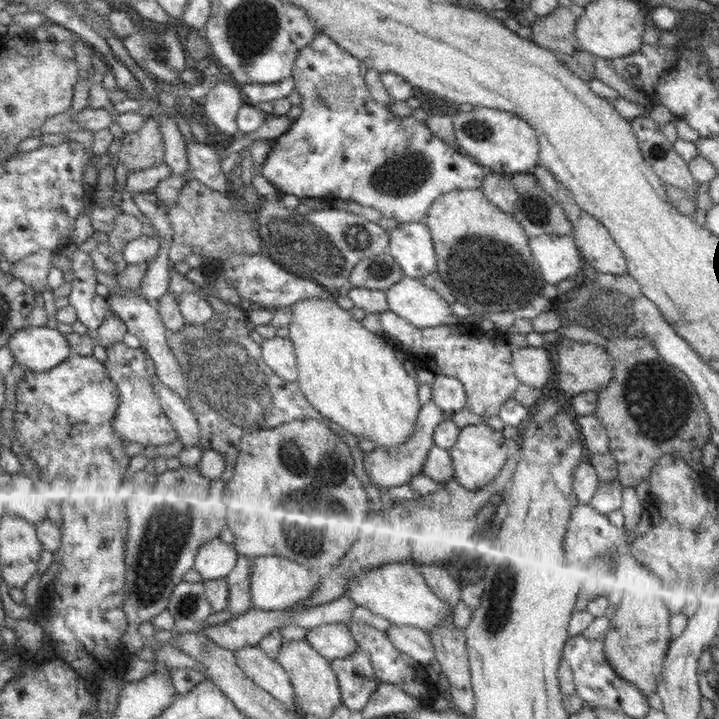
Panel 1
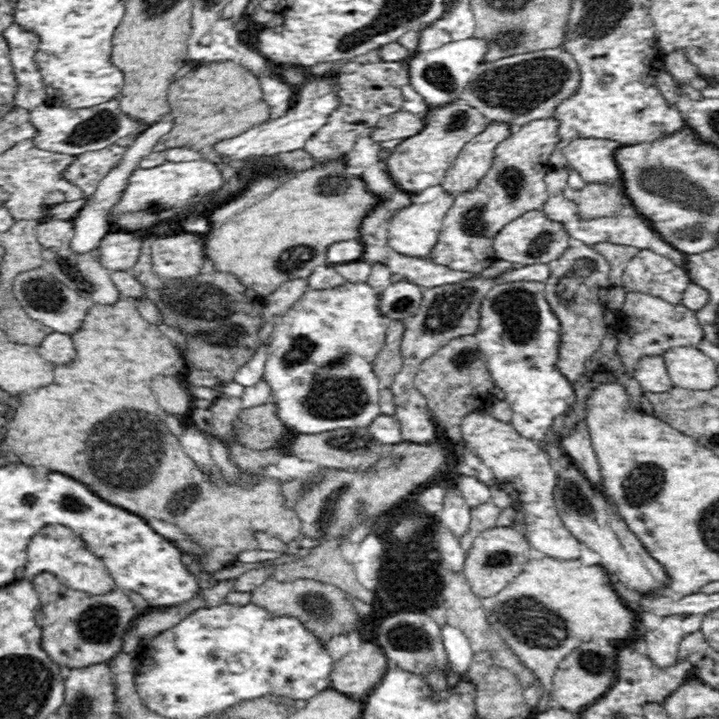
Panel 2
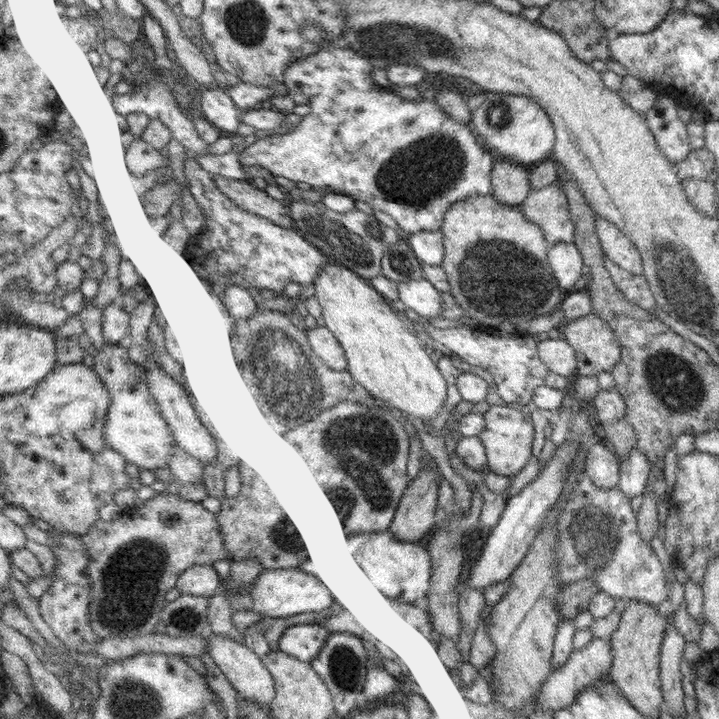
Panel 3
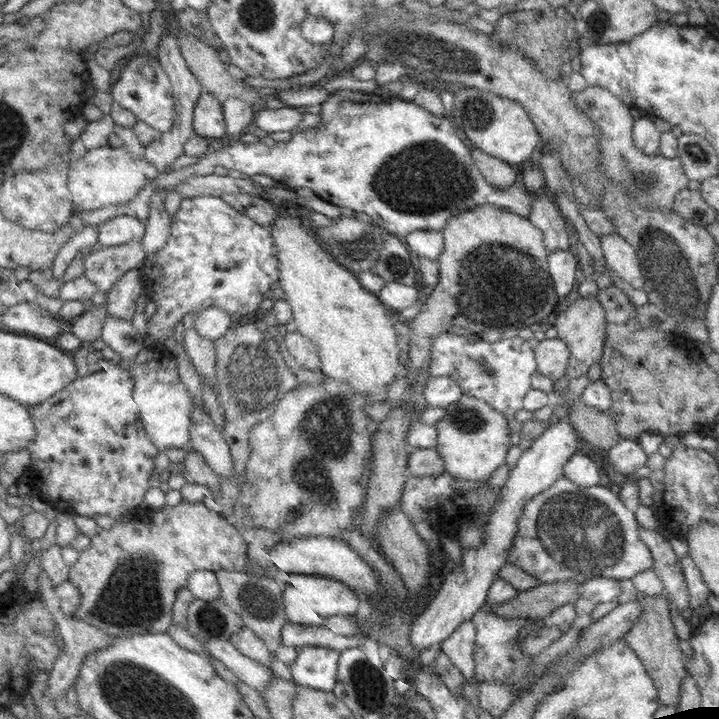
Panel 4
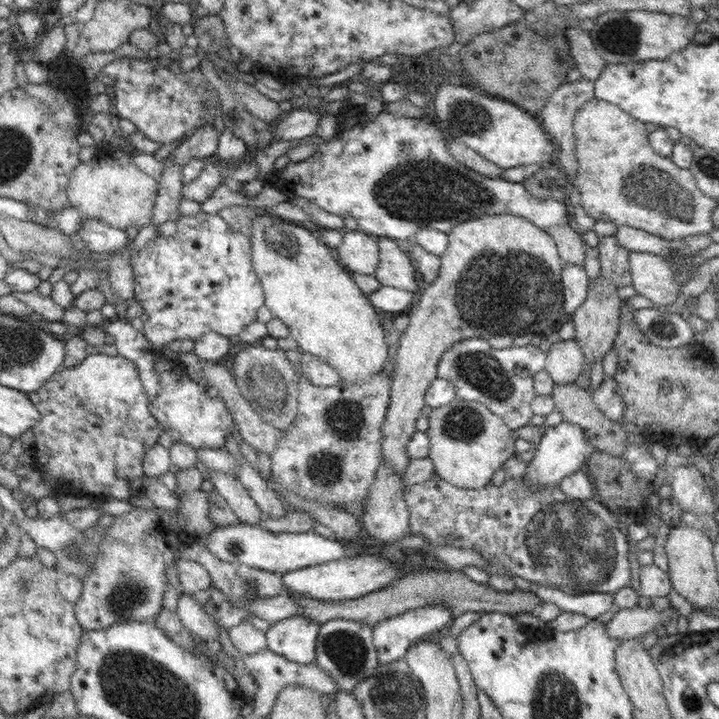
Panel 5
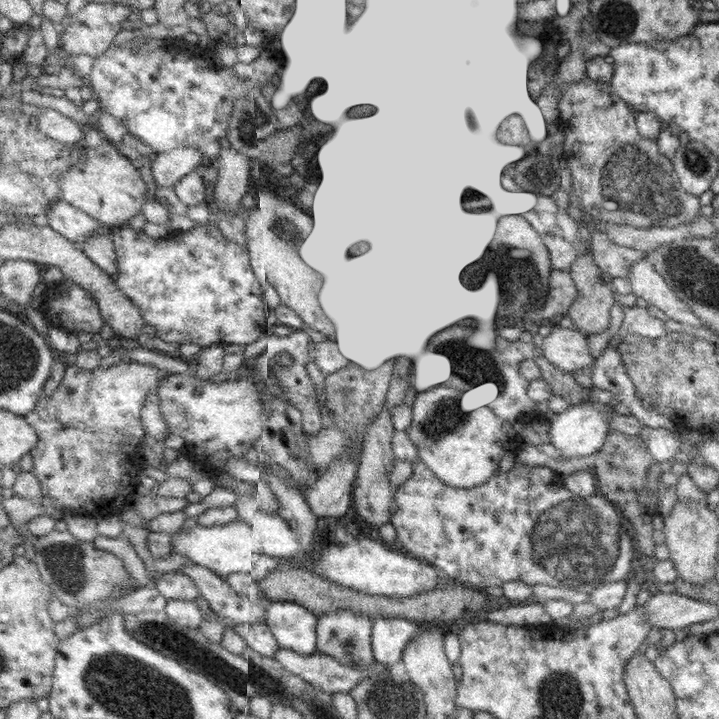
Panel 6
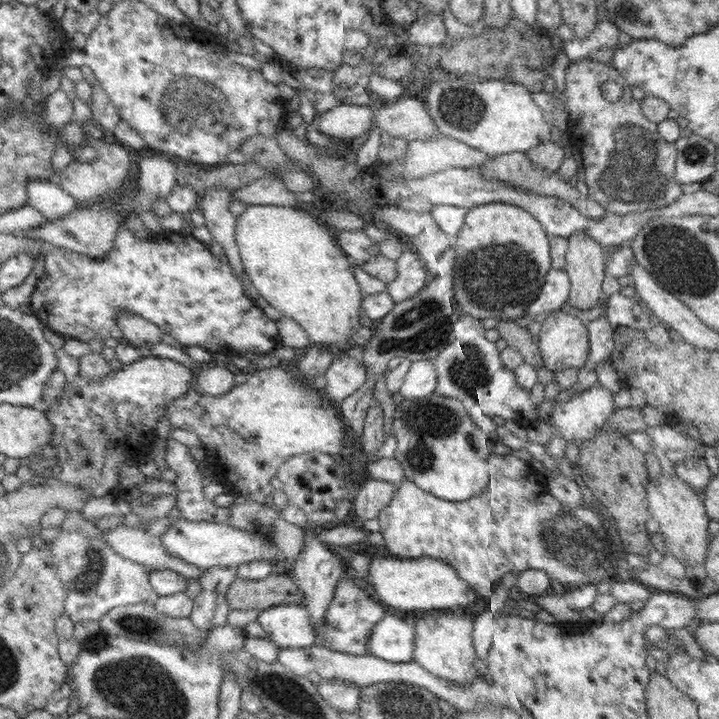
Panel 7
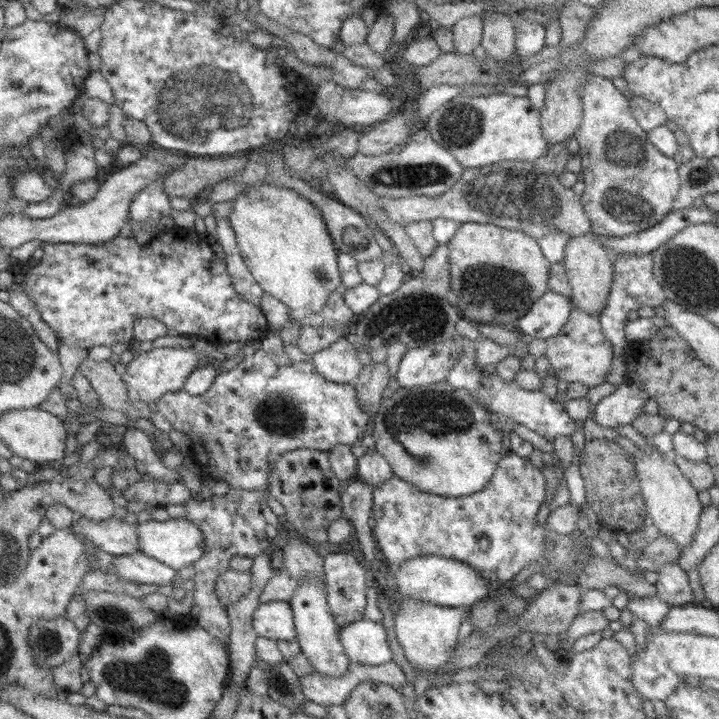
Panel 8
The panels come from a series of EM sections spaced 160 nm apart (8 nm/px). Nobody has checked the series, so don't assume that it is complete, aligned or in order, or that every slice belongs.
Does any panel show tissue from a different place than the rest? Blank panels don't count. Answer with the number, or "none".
2

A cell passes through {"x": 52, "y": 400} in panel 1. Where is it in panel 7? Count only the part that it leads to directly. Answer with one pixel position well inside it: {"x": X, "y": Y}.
{"x": 104, "y": 425}

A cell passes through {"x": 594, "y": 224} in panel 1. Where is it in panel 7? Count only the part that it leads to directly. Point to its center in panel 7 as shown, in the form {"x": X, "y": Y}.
{"x": 668, "y": 309}

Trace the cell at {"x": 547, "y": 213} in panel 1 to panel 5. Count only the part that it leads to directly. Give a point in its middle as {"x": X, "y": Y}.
{"x": 570, "y": 248}

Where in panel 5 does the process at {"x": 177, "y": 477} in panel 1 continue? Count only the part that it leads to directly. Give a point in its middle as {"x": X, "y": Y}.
{"x": 130, "y": 583}

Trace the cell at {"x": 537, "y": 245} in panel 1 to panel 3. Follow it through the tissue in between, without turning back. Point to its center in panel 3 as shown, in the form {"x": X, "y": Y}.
{"x": 566, "y": 263}

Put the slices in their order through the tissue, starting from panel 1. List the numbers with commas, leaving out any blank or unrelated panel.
1, 3, 4, 5, 6, 7, 8

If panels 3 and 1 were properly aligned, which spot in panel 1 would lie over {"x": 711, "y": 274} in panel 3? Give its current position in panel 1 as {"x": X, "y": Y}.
{"x": 705, "y": 281}

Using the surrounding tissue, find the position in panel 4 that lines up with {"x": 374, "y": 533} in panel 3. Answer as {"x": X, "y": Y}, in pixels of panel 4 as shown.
{"x": 340, "y": 551}

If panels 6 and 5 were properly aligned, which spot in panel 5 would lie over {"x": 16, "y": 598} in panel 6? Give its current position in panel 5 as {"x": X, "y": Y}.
{"x": 35, "y": 592}

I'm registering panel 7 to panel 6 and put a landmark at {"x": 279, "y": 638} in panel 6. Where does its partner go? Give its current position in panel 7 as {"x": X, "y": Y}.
{"x": 272, "y": 642}

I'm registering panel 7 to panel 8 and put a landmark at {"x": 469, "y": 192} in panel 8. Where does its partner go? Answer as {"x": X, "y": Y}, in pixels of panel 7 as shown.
{"x": 475, "y": 179}

